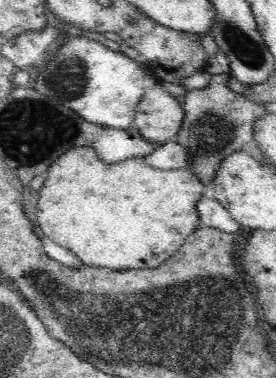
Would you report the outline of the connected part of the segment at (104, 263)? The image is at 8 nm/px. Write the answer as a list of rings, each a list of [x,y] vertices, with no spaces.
[[[89,146],[74,147],[57,158],[49,165],[47,177],[39,191],[37,206],[37,221],[39,229],[45,236],[51,238],[57,245],[64,247],[70,253],[74,253],[83,264],[97,268],[108,268],[123,272],[129,269],[155,269],[165,260],[168,260],[184,243],[185,238],[200,225],[200,217],[196,208],[196,203],[203,196],[204,183],[191,172],[187,167],[183,169],[157,169],[147,165],[142,157],[129,158],[119,163],[105,163],[100,160],[95,149]]]

